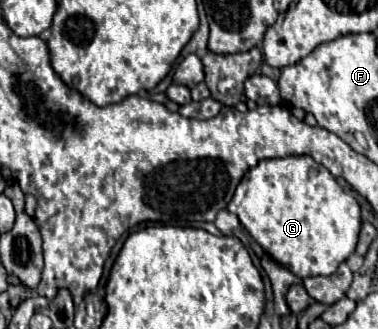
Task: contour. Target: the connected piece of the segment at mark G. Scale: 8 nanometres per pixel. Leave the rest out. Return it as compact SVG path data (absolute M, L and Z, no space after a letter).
M309 155L259 161L257 167L243 175L227 209L239 217L241 225L279 265L287 267L301 279L309 275L333 275L337 267L355 251L361 231L361 213L355 197L345 193L335 177Z

